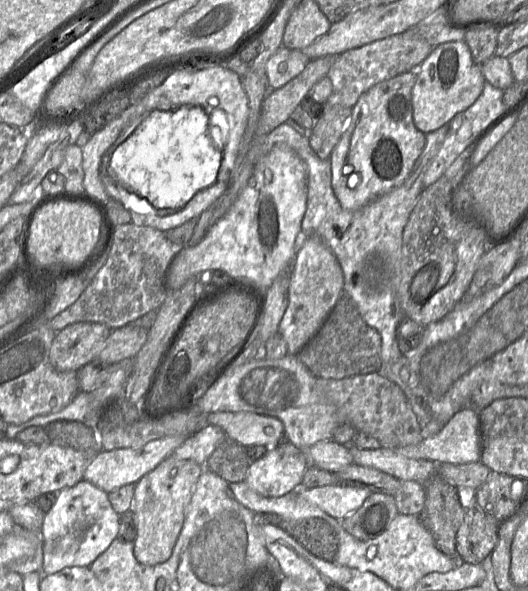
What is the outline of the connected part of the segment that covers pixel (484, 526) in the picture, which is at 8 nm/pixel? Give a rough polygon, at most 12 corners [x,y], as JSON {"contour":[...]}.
{"contour":[[477,506],[456,534],[463,562],[481,564],[497,544],[498,524]]}

